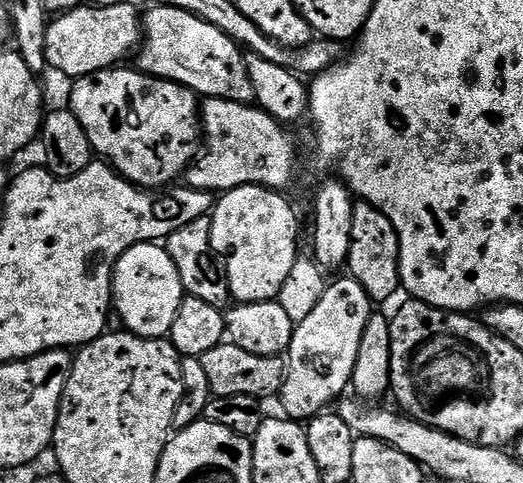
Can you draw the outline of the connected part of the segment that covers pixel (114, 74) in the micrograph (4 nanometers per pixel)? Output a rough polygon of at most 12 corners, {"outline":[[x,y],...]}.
{"outline":[[132,71],[74,80],[92,152],[144,189],[201,150],[194,91]]}

